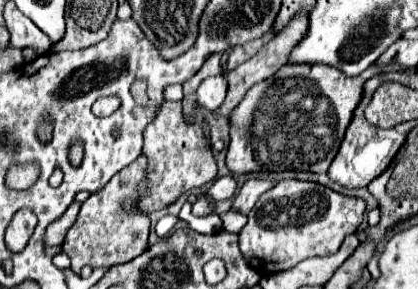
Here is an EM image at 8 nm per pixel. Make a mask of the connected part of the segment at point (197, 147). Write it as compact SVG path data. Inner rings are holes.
M165 101L155 121L145 129L143 137L145 137L143 155L147 157L147 169L145 169L147 187L145 191L139 191L135 199L123 201L123 209L127 213L137 209L139 213L151 215L155 211L167 209L183 193L191 189L199 189L217 177L217 163L211 153L211 145L203 133L203 127L197 123L187 125L183 121L179 101Z

